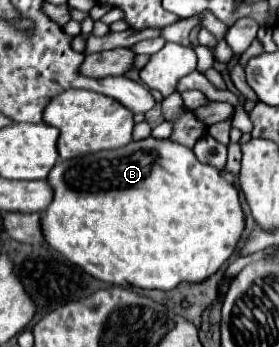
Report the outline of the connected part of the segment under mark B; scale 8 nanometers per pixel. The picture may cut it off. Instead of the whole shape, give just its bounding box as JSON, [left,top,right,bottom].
[42,136,246,290]

